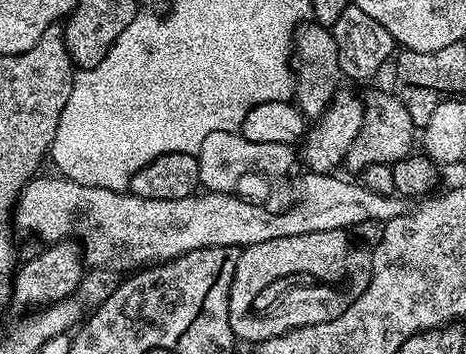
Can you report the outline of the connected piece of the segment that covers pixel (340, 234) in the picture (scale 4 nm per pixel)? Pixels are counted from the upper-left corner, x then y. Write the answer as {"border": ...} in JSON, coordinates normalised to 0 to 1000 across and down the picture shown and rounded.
{"border":[[[710,647],[635,669],[599,669],[594,678],[526,698],[515,715],[496,797],[489,850],[494,915],[517,898],[521,884],[536,881],[547,867],[545,853],[575,808],[635,774],[661,774],[670,780],[667,788],[695,802],[725,802],[742,785],[742,814],[751,831],[773,833],[798,788],[798,715],[790,701],[755,695],[749,667],[740,650]]]}

